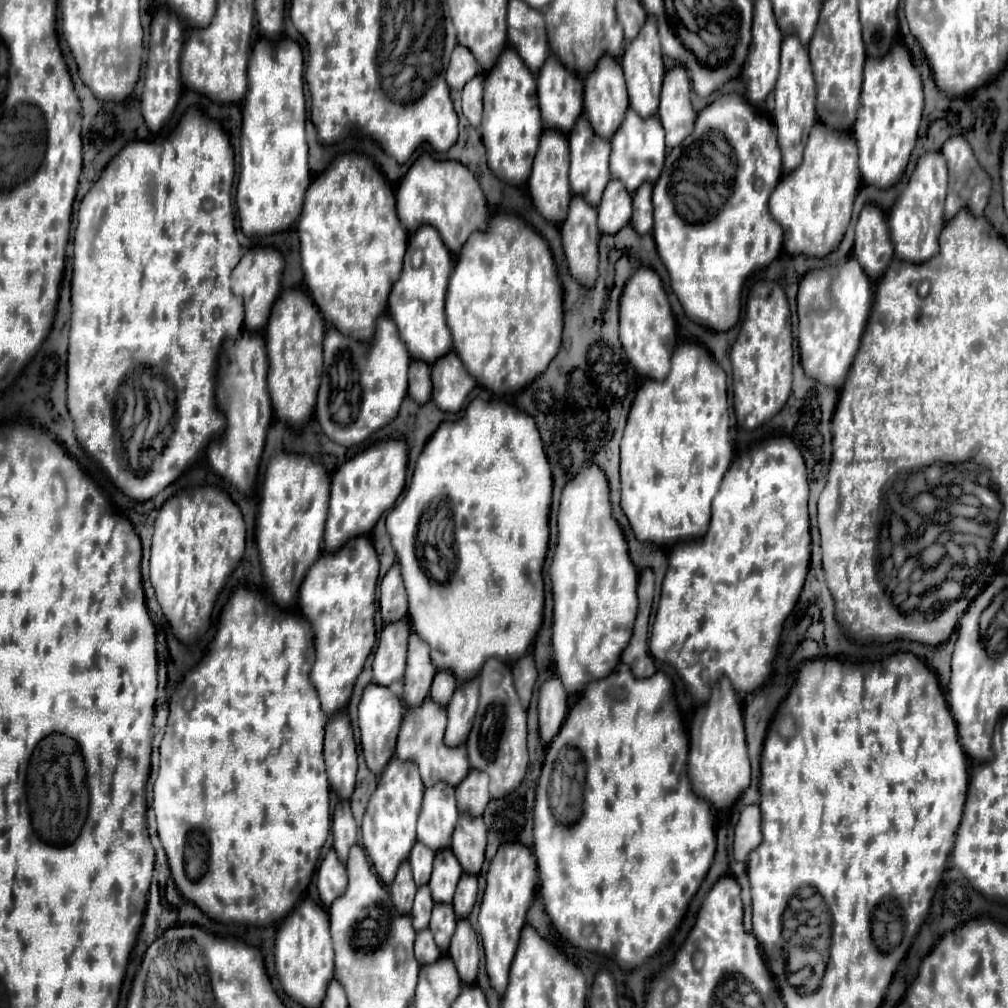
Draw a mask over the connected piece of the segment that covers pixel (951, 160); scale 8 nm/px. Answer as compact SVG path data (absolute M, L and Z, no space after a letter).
M954 135L950 137L944 147L942 147L942 155L948 163L948 195L946 195L946 207L944 207L944 217L946 221L952 219L960 209L968 209L970 213L974 213L976 217L982 217L982 211L986 207L988 195L990 195L990 179L986 175L984 169L980 169L980 165L974 159L974 153L968 145L968 141L962 135Z

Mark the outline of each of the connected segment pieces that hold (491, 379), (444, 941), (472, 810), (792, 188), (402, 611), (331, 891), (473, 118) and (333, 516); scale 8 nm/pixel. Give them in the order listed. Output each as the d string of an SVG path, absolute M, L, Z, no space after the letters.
M496 213L486 233L474 233L462 247L446 293L446 323L454 337L454 351L466 371L492 393L516 393L530 385L556 357L562 339L562 289L548 243L520 217Z
M442 903L434 905L430 931L432 931L434 941L438 943L438 949L442 951L442 955L446 955L446 947L450 947L454 927L456 927L456 915L454 915L452 905L442 905Z
M474 771L466 775L466 779L456 787L456 803L460 813L468 813L472 817L480 817L490 801L488 795L488 775L484 771Z
M816 123L810 131L802 165L790 175L784 175L770 197L770 215L784 231L784 251L788 255L816 259L836 251L850 223L858 189L860 171L854 137L830 131L826 125Z
M398 563L392 565L392 569L386 573L386 577L380 583L378 607L384 623L392 623L408 615L408 599L406 599L406 589Z
M330 849L318 869L318 891L322 905L330 907L330 903L334 903L334 899L338 899L342 891L346 891L346 883L348 883L346 867L344 863L338 861L334 849Z
M476 75L462 89L462 113L472 127L480 125L480 119L482 119L482 75Z
M386 441L380 445L372 445L364 449L364 453L348 459L332 477L330 487L330 509L324 531L324 551L338 551L348 539L358 535L368 535L380 515L390 509L406 483L406 459L408 449L406 443Z

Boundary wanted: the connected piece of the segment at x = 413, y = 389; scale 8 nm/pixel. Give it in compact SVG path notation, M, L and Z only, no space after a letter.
M412 361L410 363L410 387L408 387L408 395L418 403L424 405L430 401L430 365L424 361Z

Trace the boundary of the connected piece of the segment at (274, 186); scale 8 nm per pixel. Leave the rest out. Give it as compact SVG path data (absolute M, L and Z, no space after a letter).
M282 37L278 41L260 39L254 45L248 63L248 95L242 105L242 115L242 159L236 193L242 233L246 237L258 237L288 231L302 213L304 195L312 181L304 131L304 57L298 43Z

